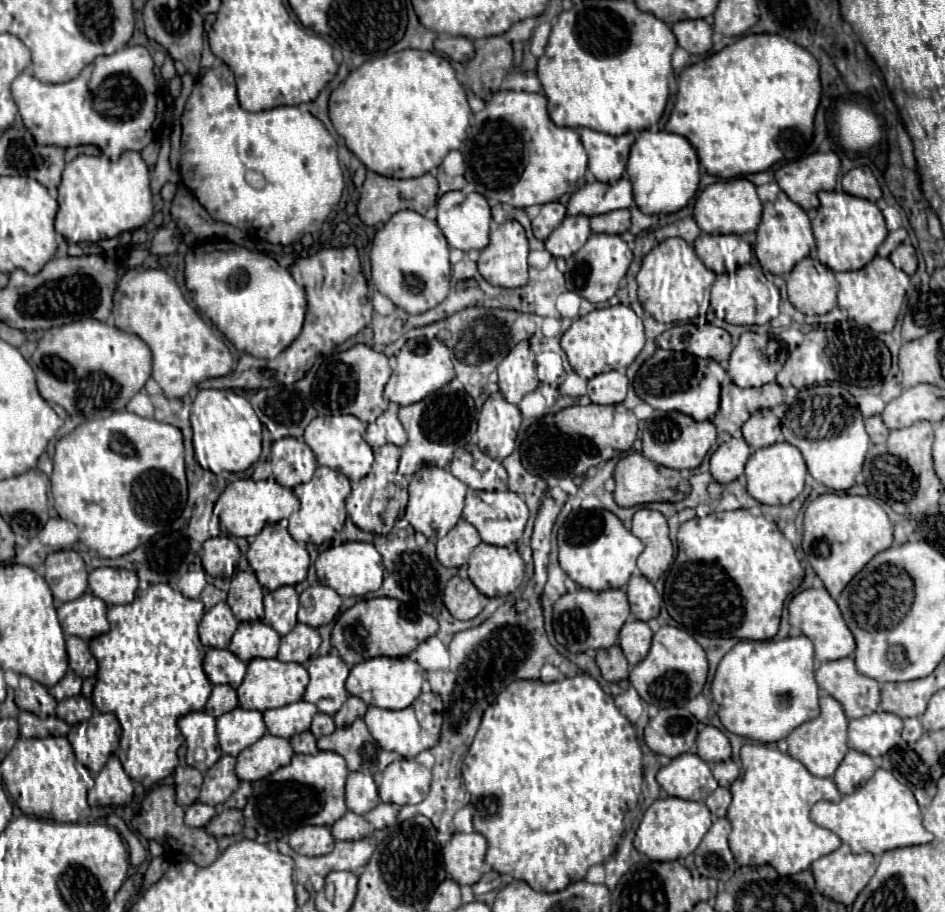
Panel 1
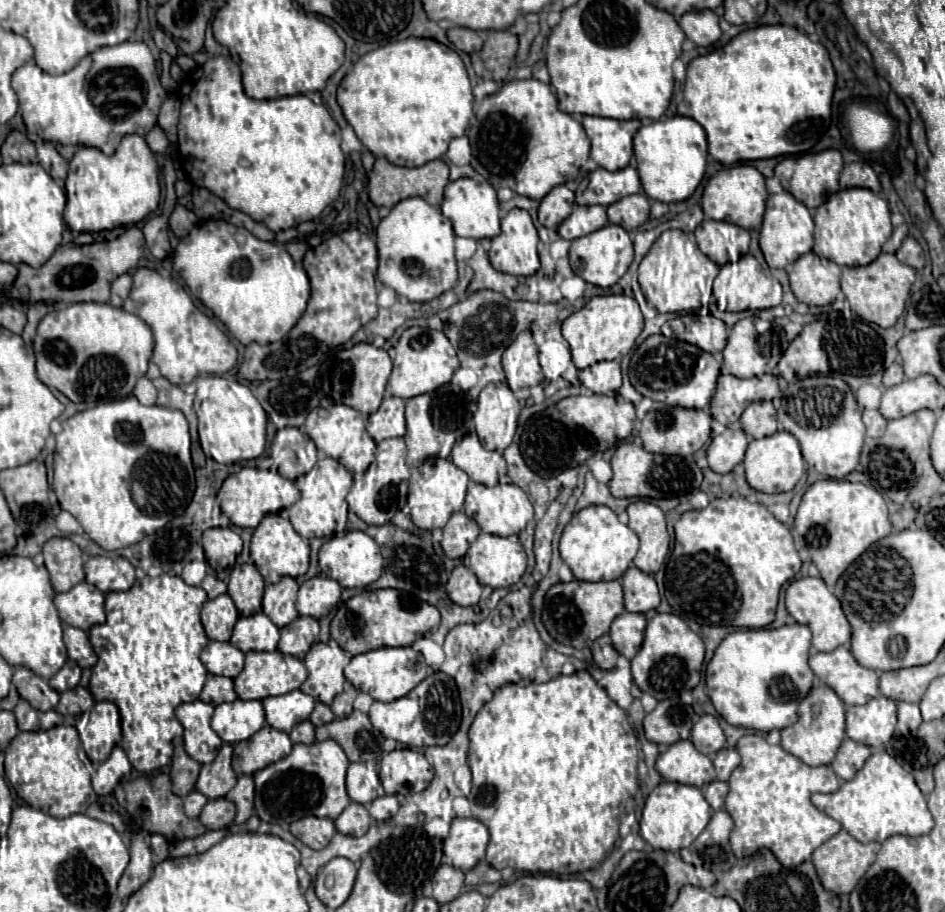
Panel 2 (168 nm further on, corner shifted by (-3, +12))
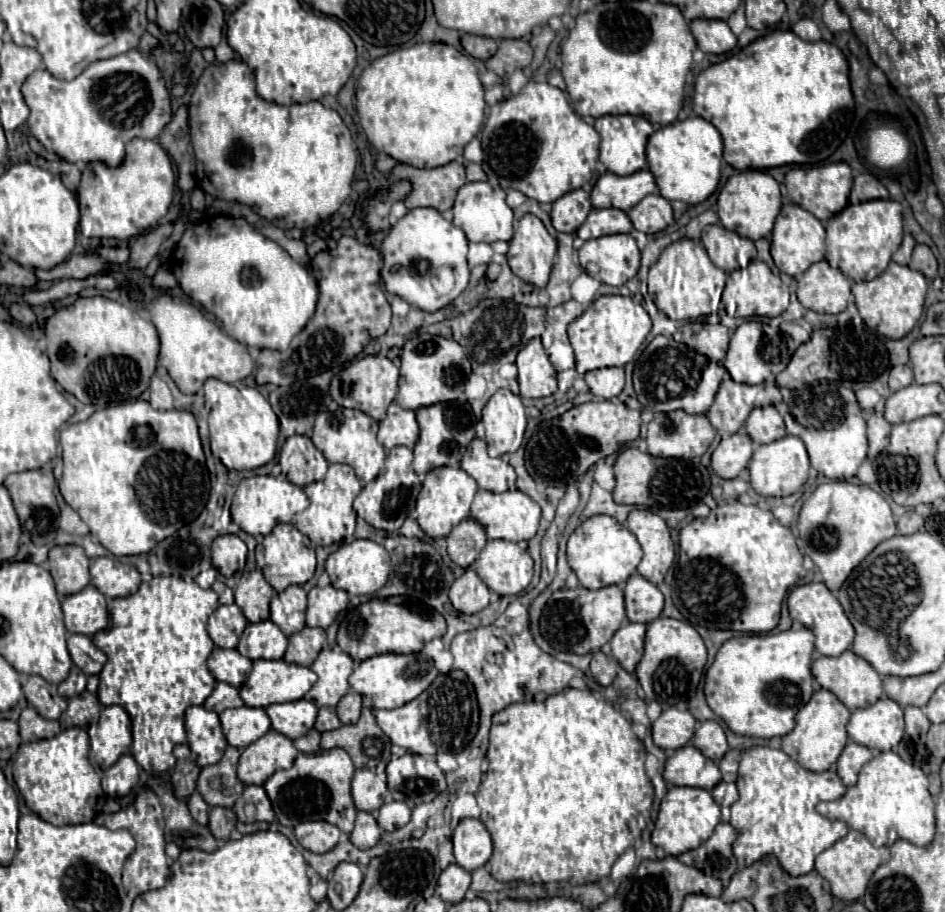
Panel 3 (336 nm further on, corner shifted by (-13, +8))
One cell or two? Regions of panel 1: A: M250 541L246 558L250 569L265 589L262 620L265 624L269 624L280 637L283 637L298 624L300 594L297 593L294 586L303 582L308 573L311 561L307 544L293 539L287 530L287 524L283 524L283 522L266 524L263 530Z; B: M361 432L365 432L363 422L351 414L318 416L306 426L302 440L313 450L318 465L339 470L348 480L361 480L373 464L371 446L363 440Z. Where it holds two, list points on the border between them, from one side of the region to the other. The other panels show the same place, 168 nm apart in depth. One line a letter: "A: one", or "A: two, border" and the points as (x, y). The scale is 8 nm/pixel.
A: two, border (293, 587), (286, 584), (265, 591)
B: one

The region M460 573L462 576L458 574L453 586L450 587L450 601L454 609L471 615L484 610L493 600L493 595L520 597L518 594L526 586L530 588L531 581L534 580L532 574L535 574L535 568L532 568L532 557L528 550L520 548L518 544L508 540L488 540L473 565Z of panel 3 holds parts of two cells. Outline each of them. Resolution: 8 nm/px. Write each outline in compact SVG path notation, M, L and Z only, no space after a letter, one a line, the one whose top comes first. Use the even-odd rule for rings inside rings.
M488 540L472 567L496 597L511 595L520 597L518 594L526 586L530 588L531 581L534 580L532 574L535 574L535 568L532 568L532 557L528 550L524 550L518 544L508 542L508 540Z
M472 566L460 573L462 576L458 574L453 586L450 587L451 604L454 609L463 612L463 614L477 614L493 600L493 594Z

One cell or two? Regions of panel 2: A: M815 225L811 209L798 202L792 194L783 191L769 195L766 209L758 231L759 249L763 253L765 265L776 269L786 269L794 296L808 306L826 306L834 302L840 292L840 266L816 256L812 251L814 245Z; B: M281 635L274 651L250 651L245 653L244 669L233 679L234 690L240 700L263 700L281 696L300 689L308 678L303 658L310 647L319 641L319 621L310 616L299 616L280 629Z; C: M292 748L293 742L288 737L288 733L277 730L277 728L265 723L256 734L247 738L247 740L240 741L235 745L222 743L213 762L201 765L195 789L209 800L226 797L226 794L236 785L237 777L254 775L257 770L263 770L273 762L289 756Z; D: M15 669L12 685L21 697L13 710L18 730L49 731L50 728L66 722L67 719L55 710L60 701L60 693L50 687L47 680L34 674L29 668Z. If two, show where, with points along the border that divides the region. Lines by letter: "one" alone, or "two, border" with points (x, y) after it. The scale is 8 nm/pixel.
A: two, border (811, 251), (803, 253), (787, 269)
B: two, border (277, 650), (290, 655), (302, 660)
C: two, border (233, 745), (231, 767), (237, 776)
D: two, border (20, 698), (25, 699), (34, 708), (41, 711), (54, 709)

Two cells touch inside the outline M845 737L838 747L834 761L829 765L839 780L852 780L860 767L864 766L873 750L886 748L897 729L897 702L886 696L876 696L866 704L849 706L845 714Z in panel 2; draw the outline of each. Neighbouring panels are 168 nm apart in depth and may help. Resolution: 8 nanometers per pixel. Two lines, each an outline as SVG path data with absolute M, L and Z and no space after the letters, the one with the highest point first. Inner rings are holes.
M880 694L866 704L849 706L845 724L846 737L872 750L886 748L897 729L897 702Z
M845 736L829 766L842 782L852 780L872 754L870 747Z

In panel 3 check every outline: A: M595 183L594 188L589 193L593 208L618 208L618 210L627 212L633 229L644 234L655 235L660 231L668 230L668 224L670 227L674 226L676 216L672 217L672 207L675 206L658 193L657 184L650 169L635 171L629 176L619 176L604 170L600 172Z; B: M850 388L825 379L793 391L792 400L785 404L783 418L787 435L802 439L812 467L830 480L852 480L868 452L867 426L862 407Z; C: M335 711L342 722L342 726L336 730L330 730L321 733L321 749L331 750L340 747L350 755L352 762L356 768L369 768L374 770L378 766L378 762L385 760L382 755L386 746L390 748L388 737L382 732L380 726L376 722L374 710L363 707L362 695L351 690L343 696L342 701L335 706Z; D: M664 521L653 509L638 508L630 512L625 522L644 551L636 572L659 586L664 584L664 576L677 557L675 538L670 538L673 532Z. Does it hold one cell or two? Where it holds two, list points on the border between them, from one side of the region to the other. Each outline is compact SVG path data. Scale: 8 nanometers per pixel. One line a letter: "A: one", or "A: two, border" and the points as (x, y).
A: two, border (657, 192), (648, 193), (627, 212)
B: one
C: two, border (363, 707), (358, 719), (354, 723), (343, 725)
D: one

